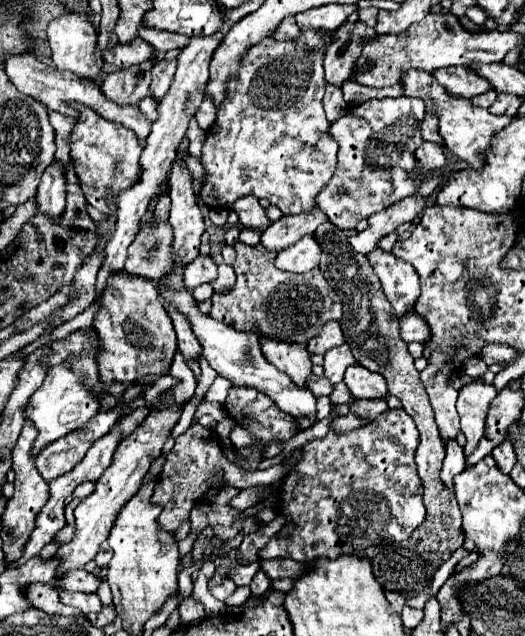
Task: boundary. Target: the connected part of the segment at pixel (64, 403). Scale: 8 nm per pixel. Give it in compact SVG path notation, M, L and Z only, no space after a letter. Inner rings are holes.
M67 363L49 369L43 385L29 397L29 403L23 409L25 421L31 421L37 429L37 439L33 443L33 457L39 455L39 451L45 449L45 445L57 441L59 437L87 423L93 415L97 415L97 409L99 409L97 399L77 381L77 377L71 373Z

